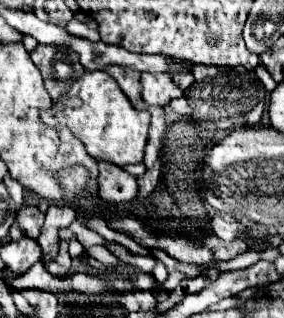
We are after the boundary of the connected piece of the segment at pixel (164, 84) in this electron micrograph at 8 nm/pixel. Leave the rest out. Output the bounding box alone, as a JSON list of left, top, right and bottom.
[141,73,182,105]

